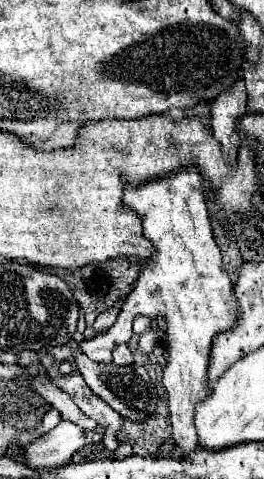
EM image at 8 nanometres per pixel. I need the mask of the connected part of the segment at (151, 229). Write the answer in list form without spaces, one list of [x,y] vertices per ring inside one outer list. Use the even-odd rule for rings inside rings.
[[[186,166],[180,170],[174,170],[170,174],[164,174],[160,178],[150,178],[140,186],[130,186],[128,182],[124,184],[124,198],[122,202],[134,210],[144,226],[144,236],[152,242],[154,252],[148,258],[136,288],[128,294],[122,312],[118,314],[116,324],[80,344],[82,352],[94,360],[94,362],[112,362],[112,348],[118,344],[126,344],[128,336],[132,334],[132,320],[136,314],[148,316],[150,320],[156,320],[162,316],[166,320],[166,344],[168,344],[168,362],[162,374],[162,384],[168,392],[168,410],[170,410],[170,422],[172,422],[172,438],[176,446],[188,454],[190,450],[198,448],[198,436],[194,430],[194,406],[202,402],[210,394],[206,386],[206,370],[210,362],[210,346],[216,334],[230,330],[230,326],[236,322],[236,298],[232,292],[232,282],[222,266],[222,256],[220,250],[214,242],[212,236],[212,226],[208,220],[208,210],[204,202],[204,186],[202,186],[202,176],[198,168]]]

